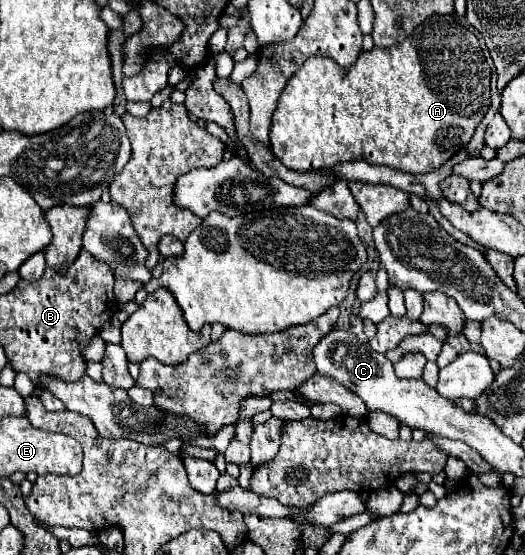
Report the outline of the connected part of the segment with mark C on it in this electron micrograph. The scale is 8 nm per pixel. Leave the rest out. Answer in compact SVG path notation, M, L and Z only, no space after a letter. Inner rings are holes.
M332 330L326 334L312 352L312 360L316 364L316 372L322 376L330 376L332 380L338 380L344 388L350 388L360 400L364 400L368 412L380 410L388 416L394 416L400 424L406 424L408 428L418 428L434 436L446 436L450 440L460 440L474 448L484 460L488 460L488 438L506 438L500 428L490 420L476 416L474 412L464 412L460 406L456 406L452 400L446 400L444 396L438 396L436 388L430 388L422 384L422 378L418 380L402 380L394 374L392 362L372 348L356 342L356 338L350 332L344 330Z

